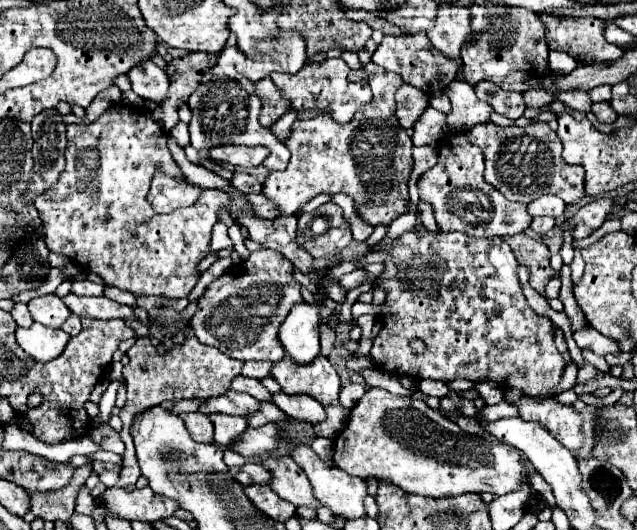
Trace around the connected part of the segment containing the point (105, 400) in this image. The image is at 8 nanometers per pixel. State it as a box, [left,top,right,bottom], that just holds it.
[98,378,124,421]

